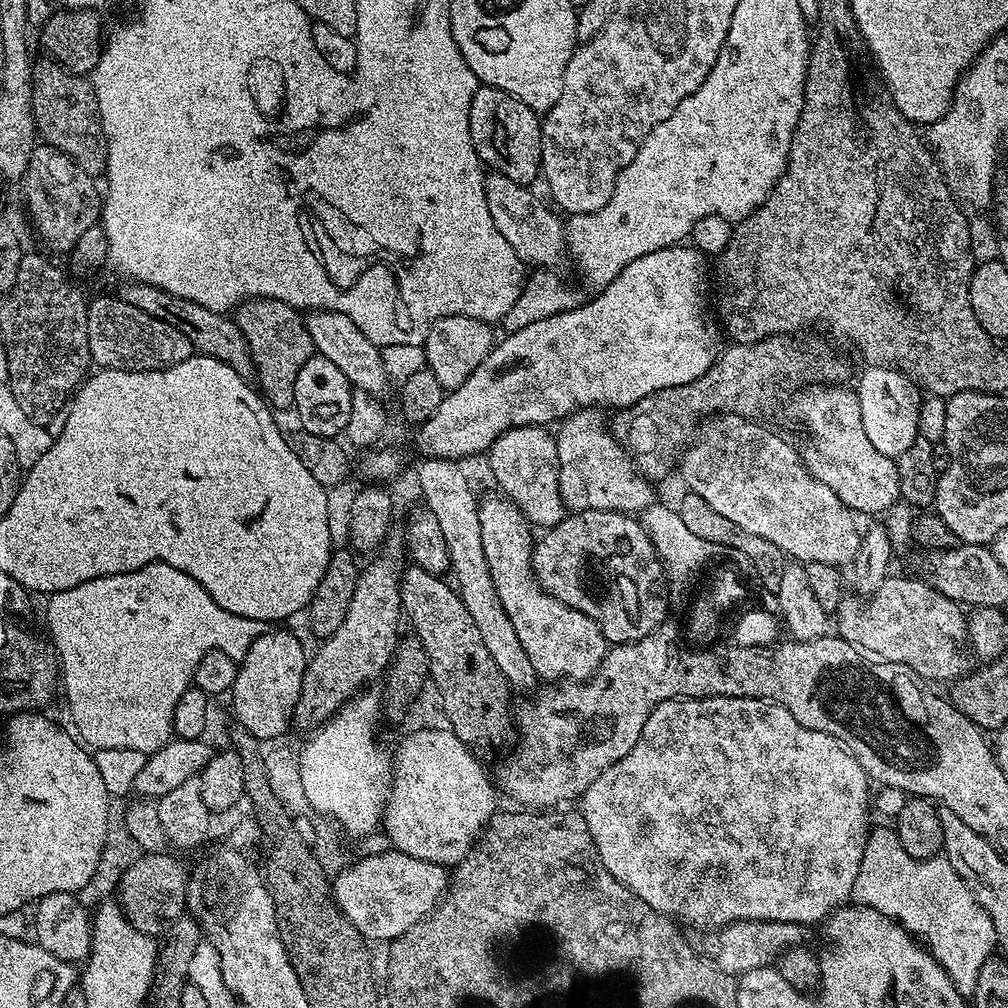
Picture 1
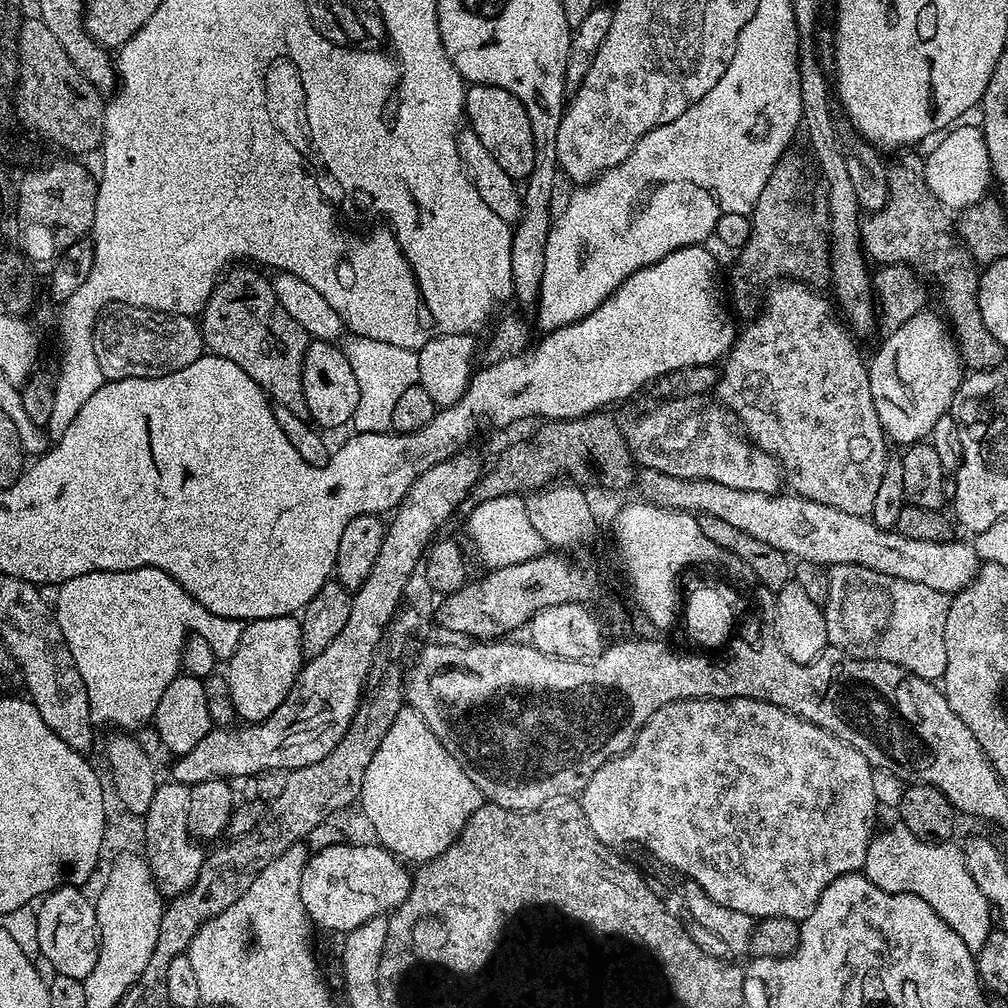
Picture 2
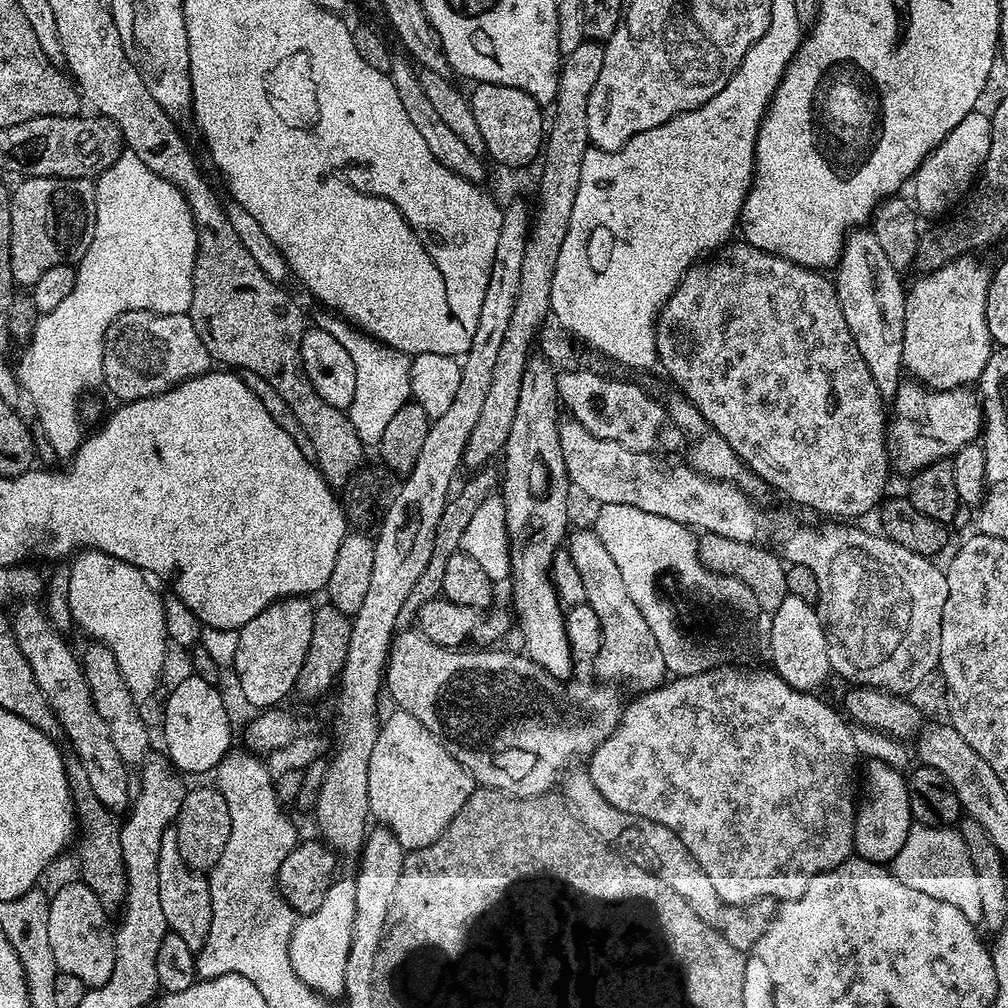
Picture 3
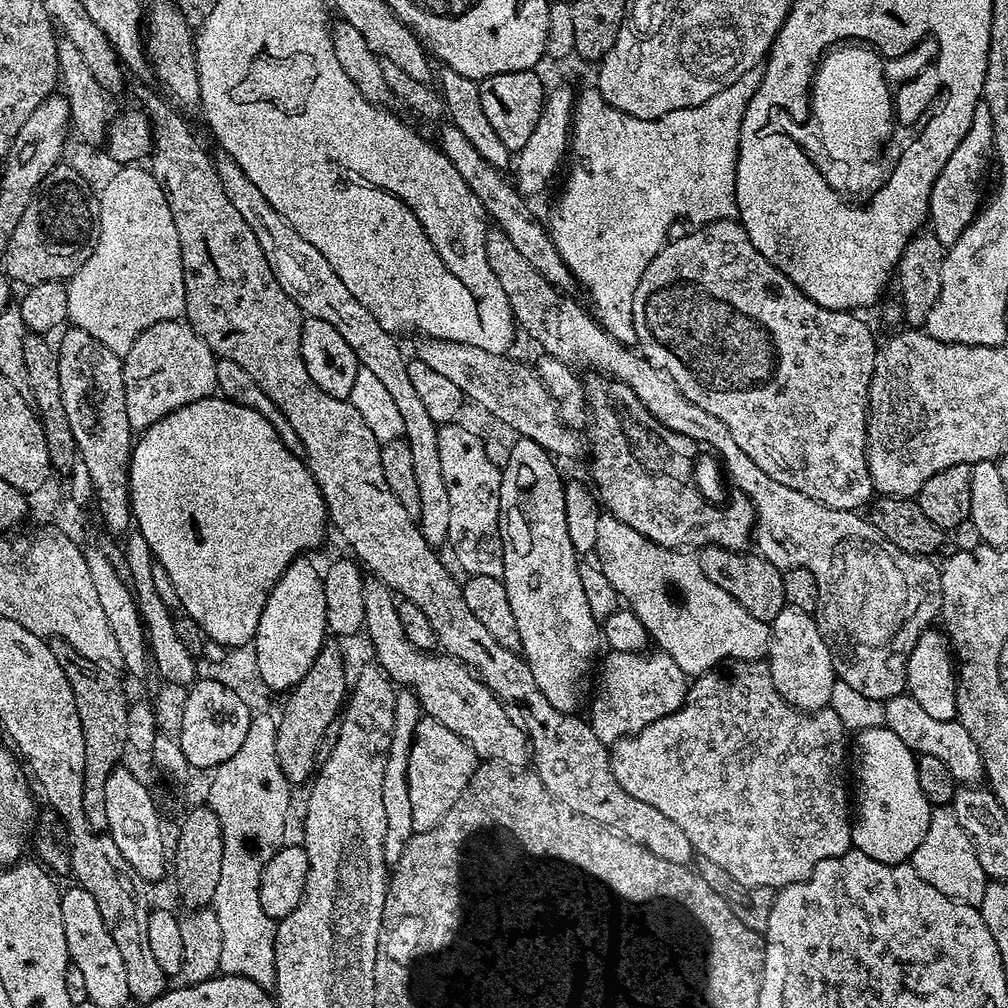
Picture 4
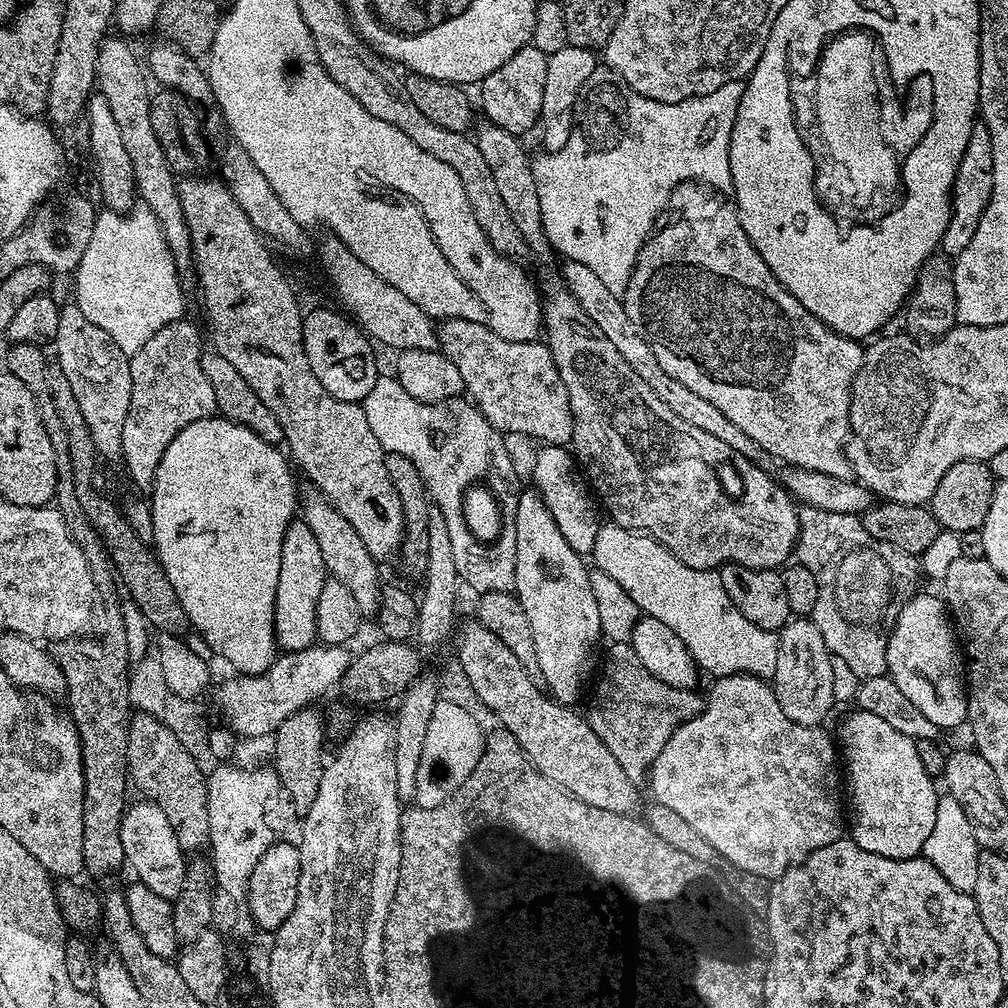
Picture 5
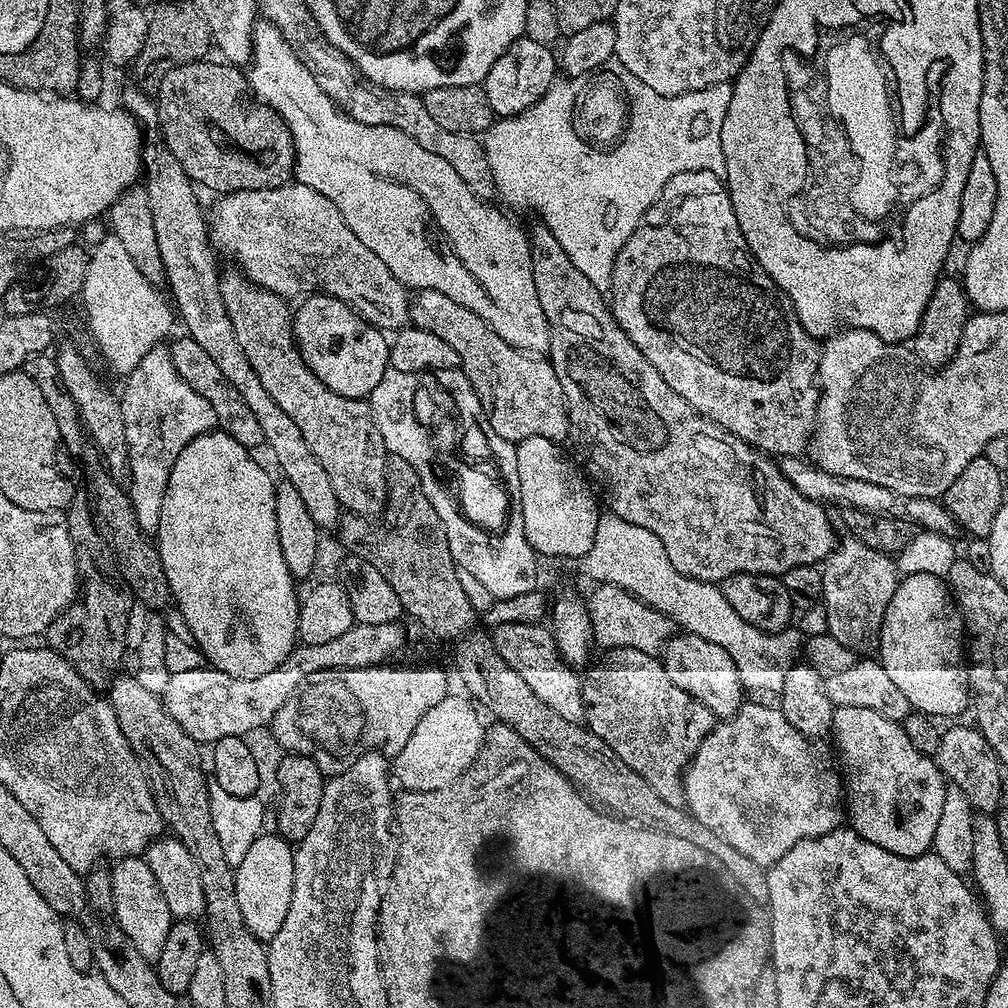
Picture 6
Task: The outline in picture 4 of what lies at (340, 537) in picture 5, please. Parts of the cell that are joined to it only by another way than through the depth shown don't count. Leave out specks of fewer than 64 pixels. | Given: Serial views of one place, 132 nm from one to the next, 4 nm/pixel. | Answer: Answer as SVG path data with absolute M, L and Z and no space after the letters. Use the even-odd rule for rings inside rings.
M371 574L364 578L362 606L366 610L363 631L368 632L368 640L376 651L375 663L393 685L416 695L423 715L432 716L446 726L446 729L452 730L458 738L464 739L481 761L506 764L517 770L529 763L528 737L522 729L514 726L514 722L510 722L496 695L472 669L454 657L433 654L414 646L414 642L406 638L402 624L398 622L397 601L392 589Z

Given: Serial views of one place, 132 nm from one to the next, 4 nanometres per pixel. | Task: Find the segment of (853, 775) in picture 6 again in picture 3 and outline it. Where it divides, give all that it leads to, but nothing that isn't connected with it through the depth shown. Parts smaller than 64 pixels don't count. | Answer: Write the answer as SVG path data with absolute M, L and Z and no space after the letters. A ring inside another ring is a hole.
M873 760L868 766L868 773L862 776L862 795L858 800L852 843L859 859L888 866L898 850L902 850L903 843L914 827L908 781L903 771L882 761Z

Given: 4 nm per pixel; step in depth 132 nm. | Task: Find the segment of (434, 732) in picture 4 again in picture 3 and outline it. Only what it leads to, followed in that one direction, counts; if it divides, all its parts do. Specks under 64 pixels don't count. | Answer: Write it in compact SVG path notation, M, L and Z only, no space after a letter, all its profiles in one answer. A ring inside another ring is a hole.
M400 709L392 712L389 717L383 719L378 740L370 756L368 806L371 815L391 829L399 844L407 851L412 851L433 844L443 834L446 826L465 804L466 798L475 791L476 783L469 772L441 746L440 740L434 738L418 718Z

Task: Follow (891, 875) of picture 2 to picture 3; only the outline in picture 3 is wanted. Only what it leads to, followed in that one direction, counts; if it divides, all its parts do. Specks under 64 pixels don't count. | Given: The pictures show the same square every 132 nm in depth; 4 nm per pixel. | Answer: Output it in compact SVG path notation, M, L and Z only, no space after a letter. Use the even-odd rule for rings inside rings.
M916 824L902 845L902 850L893 858L890 871L903 882L905 886L911 886L914 890L922 890L922 894L930 894L930 898L938 898L938 902L950 902L957 910L962 910L966 918L974 922L982 921L982 901L978 894L978 877L974 874L974 866L970 866L970 854L966 854L964 839L959 831L951 827L931 828L925 824Z

